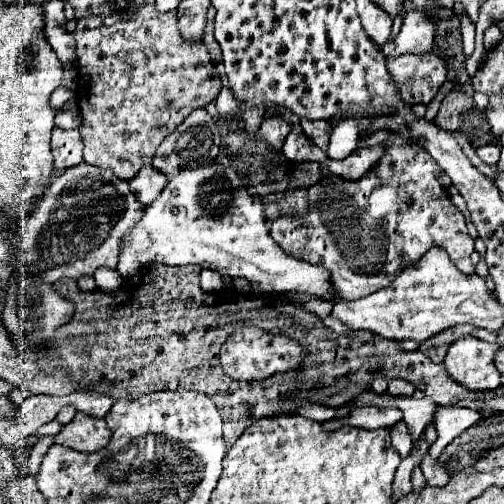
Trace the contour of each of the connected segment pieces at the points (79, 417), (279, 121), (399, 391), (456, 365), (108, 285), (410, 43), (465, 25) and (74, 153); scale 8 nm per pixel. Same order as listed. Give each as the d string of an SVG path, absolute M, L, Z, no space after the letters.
M81 412L75 414L73 422L69 422L59 436L55 436L55 444L65 448L73 448L77 452L97 452L105 448L111 440L111 430L105 420L85 416Z
M279 116L267 118L261 124L261 136L265 136L265 140L269 140L269 144L273 144L273 148L277 148L277 150L281 150L283 142L291 130L293 130L291 122L285 118L279 118Z
M405 380L389 382L389 394L391 396L411 396L413 392L415 392L413 384L405 384Z
M467 336L451 344L443 366L455 382L471 392L495 390L501 386L501 374L493 364L493 352L497 352L497 344Z
M99 268L93 276L95 276L95 282L97 282L97 288L103 290L103 292L115 292L121 286L121 276L119 276L117 270Z
M411 10L403 18L399 36L383 46L383 54L387 58L401 54L429 54L433 52L433 40L435 40L433 22L423 12Z
M463 11L463 14L465 15L465 18L460 23L460 29L462 34L463 51L466 58L468 58L472 55L475 49L475 25L465 11Z
M53 128L51 138L51 154L55 158L55 168L59 172L83 164L83 142L79 130L63 130Z

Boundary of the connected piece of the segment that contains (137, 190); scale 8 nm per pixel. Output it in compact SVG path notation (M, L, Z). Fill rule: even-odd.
M153 166L141 168L139 176L129 182L131 192L143 206L149 206L163 192L165 186L167 186L167 176L161 176L161 172L153 172Z

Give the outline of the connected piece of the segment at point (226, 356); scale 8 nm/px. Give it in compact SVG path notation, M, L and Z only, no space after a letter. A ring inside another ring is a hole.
M253 330L253 342L245 334L233 334L221 348L221 366L225 374L229 374L233 380L263 380L277 372L287 372L289 368L297 368L305 360L305 350L299 344L293 344L293 340L285 336L269 336L267 332Z

